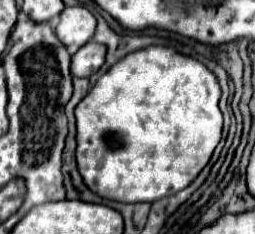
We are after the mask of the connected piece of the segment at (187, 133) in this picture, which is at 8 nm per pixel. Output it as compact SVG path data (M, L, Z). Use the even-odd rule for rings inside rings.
M150 45L128 53L112 65L76 105L78 149L76 161L88 189L122 203L152 203L188 187L210 161L224 125L218 107L220 85L216 75L198 59L166 45Z

